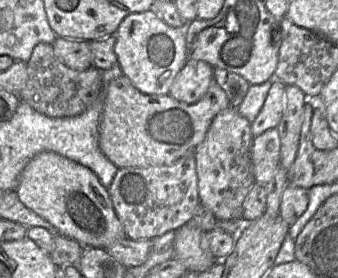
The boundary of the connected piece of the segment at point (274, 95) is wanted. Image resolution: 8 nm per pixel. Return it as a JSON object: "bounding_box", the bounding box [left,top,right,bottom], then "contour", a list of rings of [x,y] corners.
{"bounding_box":[250,79,286,137],"contour":[[[272,79],[271,81],[272,84],[264,104],[254,121],[250,124],[253,137],[262,134],[268,129],[276,128],[284,111],[286,85],[279,80]]]}

